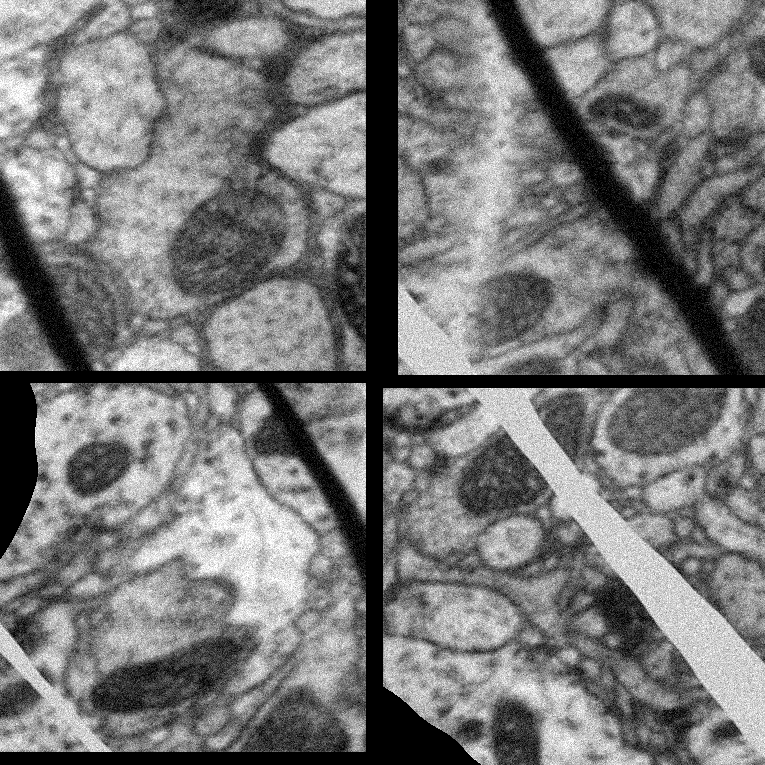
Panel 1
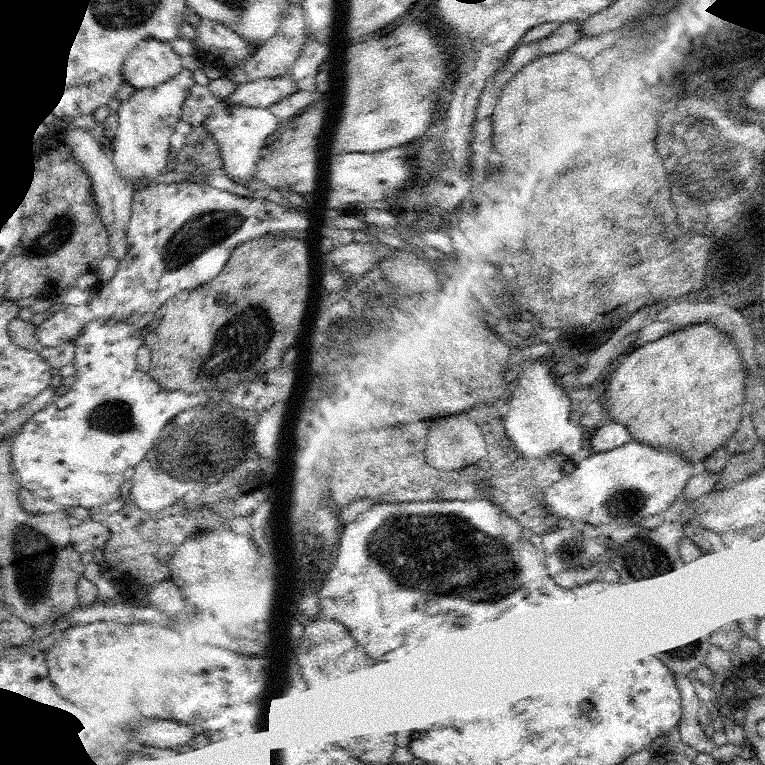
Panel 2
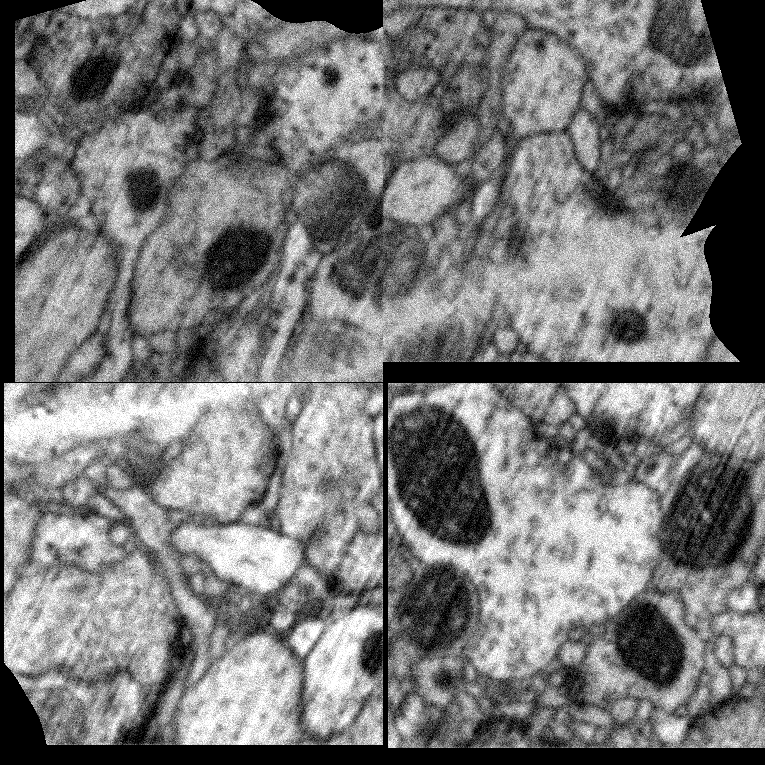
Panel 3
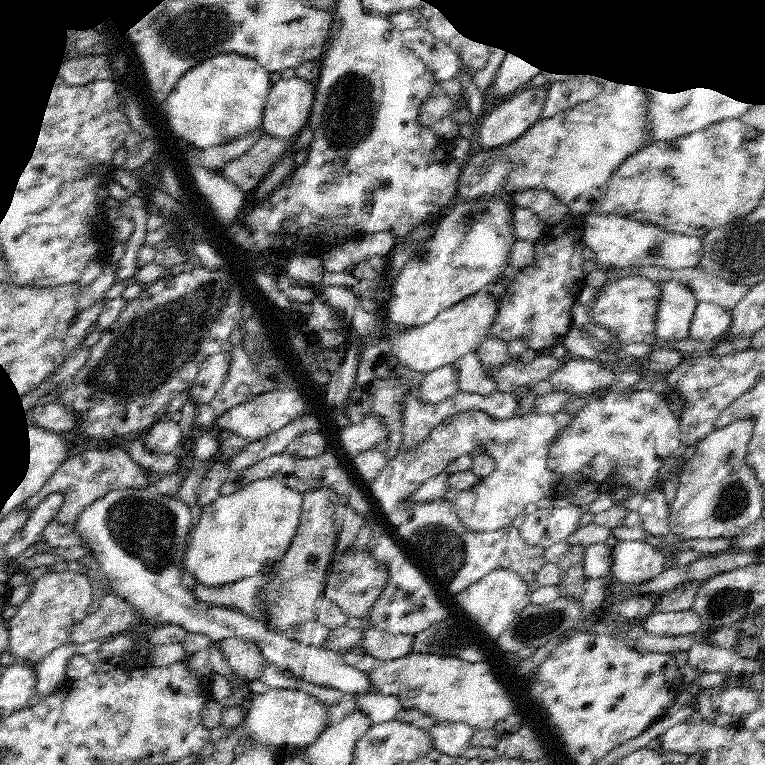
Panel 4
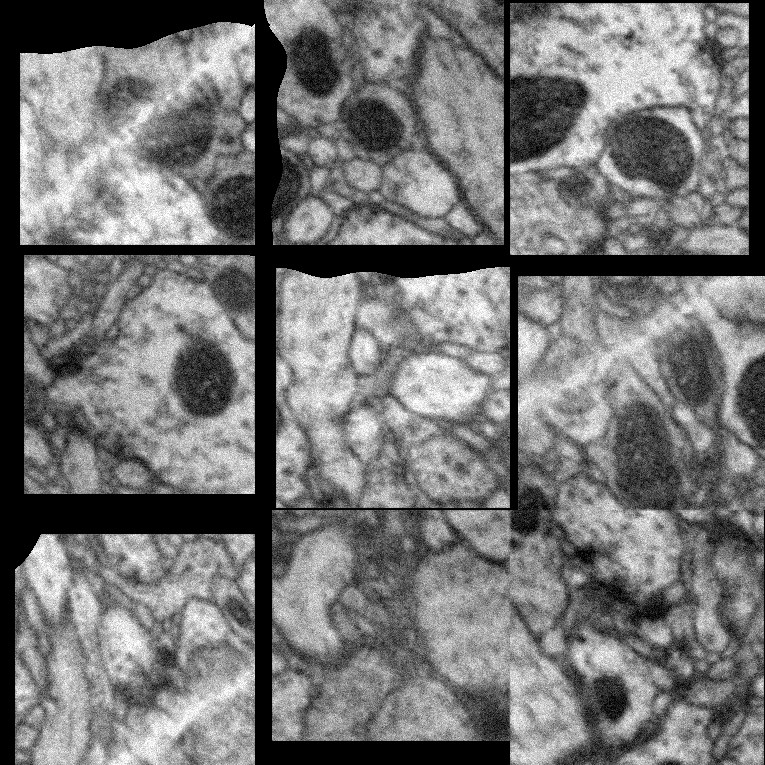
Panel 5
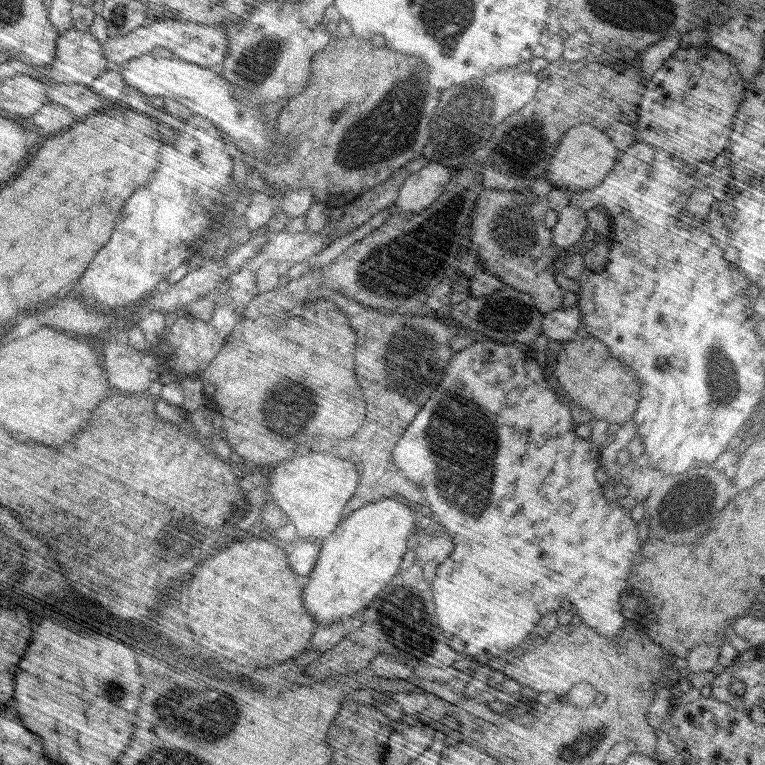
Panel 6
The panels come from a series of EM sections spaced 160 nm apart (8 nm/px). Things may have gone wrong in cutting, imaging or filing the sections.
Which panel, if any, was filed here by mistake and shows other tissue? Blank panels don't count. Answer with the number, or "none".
4

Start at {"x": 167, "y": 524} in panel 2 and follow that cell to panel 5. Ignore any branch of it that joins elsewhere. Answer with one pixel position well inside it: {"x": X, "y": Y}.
{"x": 200, "y": 561}

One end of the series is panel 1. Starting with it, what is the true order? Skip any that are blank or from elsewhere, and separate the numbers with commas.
1, 6, 2, 3, 5

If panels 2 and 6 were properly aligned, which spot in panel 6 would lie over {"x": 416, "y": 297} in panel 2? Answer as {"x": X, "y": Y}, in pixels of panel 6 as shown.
{"x": 236, "y": 320}

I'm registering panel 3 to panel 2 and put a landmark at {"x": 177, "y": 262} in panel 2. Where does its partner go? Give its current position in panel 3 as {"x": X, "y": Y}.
{"x": 157, "y": 174}

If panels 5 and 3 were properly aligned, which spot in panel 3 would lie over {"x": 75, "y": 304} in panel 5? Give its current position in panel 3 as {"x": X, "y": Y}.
{"x": 650, "y": 184}

